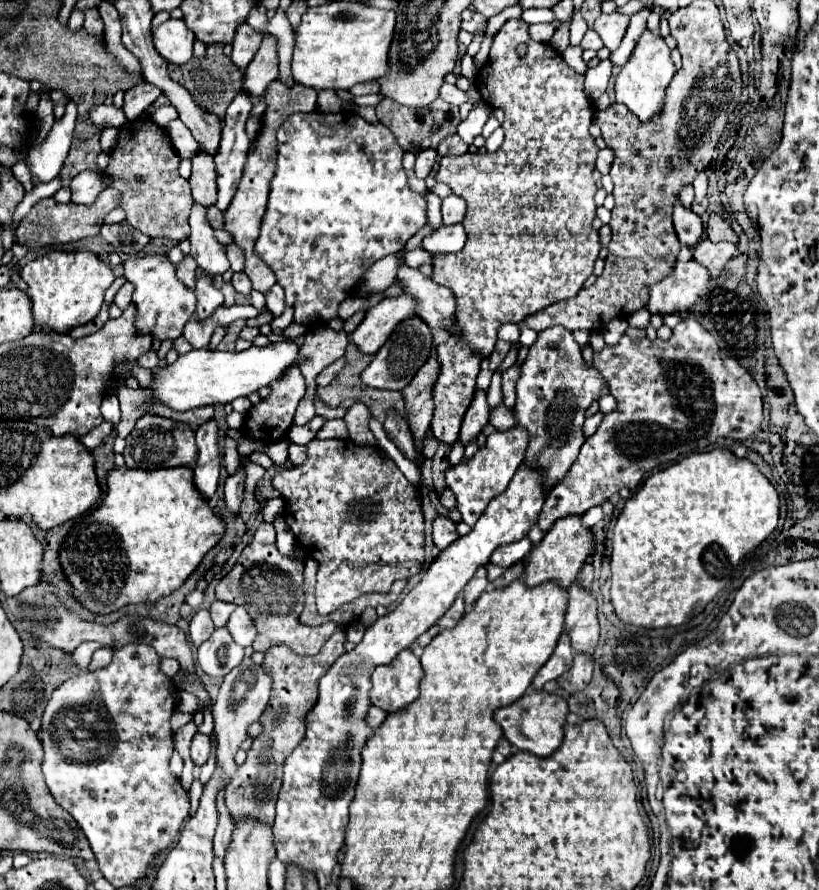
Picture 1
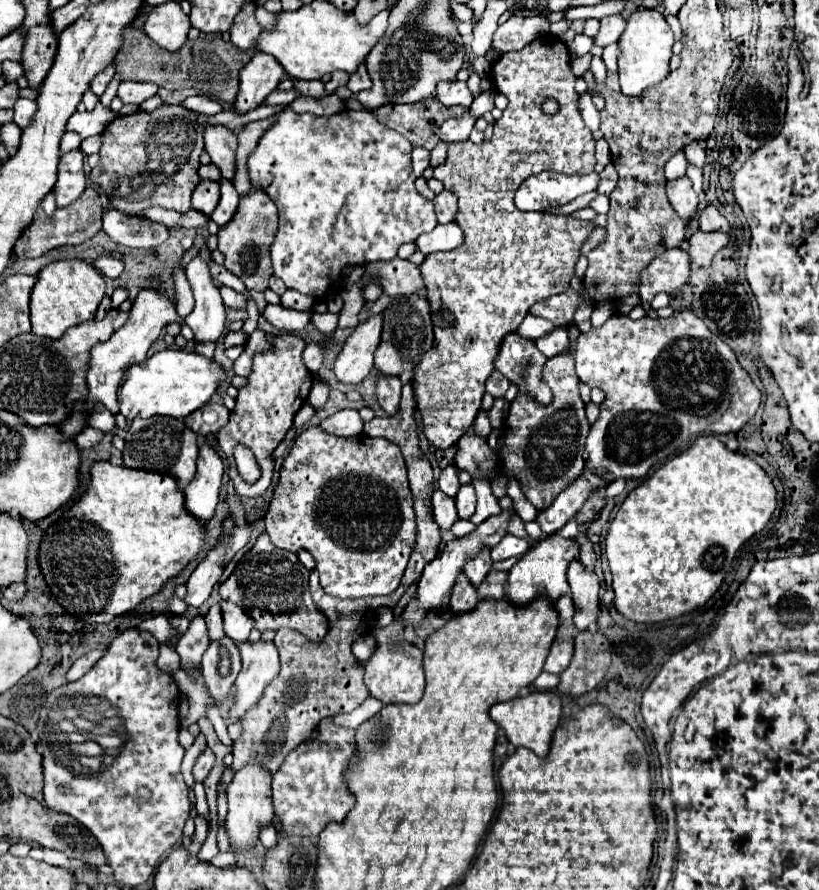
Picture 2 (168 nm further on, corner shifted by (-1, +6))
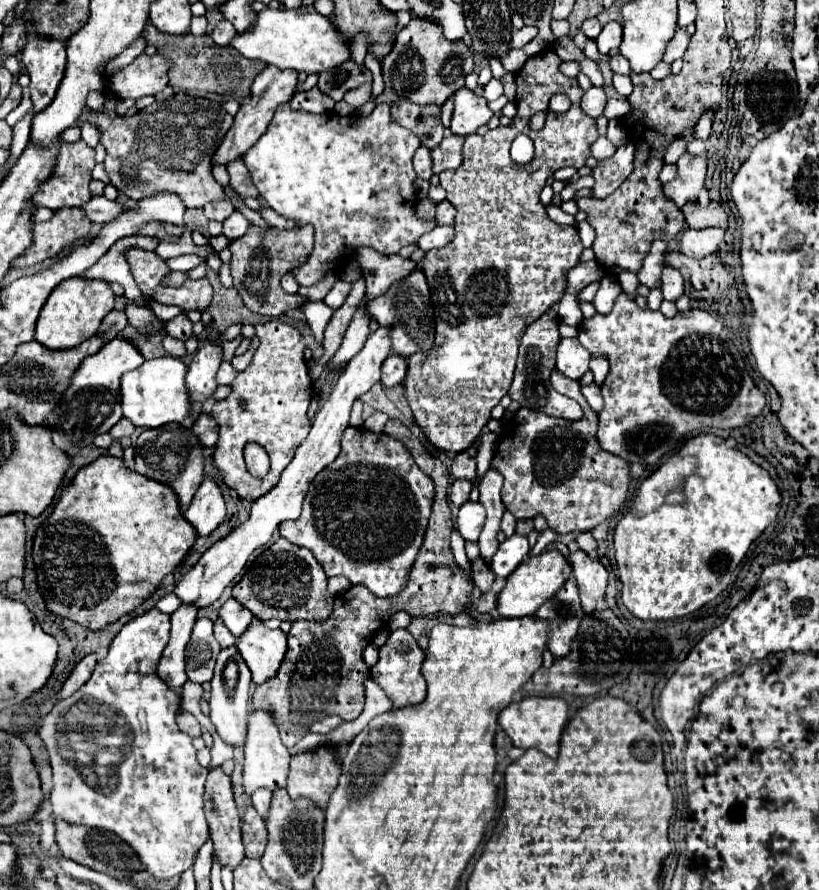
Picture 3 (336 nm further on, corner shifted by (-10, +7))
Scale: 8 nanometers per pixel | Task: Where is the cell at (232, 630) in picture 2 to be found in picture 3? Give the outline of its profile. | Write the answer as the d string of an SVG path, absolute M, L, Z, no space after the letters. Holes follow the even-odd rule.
M229 598L223 606L221 606L221 610L219 610L219 618L223 618L223 622L225 622L225 626L229 628L229 632L233 634L233 636L243 636L245 634L245 630L253 624L253 620L255 620L255 616L253 614L249 614L249 610L245 608L245 606L241 606L235 598Z

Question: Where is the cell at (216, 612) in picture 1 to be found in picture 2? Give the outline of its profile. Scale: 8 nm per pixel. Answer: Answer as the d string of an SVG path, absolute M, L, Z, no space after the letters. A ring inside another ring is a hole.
M218 605L210 607L210 611L206 613L204 621L206 621L206 625L208 625L210 641L216 641L216 639L222 639L222 637L224 637L224 629L222 629L222 613L220 613L220 607L218 607Z

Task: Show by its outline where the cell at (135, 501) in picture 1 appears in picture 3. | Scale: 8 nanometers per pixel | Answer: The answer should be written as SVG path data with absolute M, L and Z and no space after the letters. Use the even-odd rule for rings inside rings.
M99 456L95 462L91 462L89 466L81 468L75 476L75 480L71 482L71 486L61 494L59 502L55 504L55 510L53 514L49 516L49 520L45 520L37 534L35 534L35 542L33 542L33 560L35 560L35 570L37 570L37 584L39 584L39 590L47 602L47 608L57 614L57 616L63 616L63 618L69 618L89 630L99 630L103 628L105 624L109 622L115 622L117 618L133 612L139 604L143 604L161 584L161 580L171 574L183 560L185 556L191 552L193 544L195 544L195 538L197 538L197 532L193 530L193 526L189 526L189 522L185 520L183 516L183 510L179 506L179 500L177 500L177 494L169 488L169 486L163 486L161 482L155 482L151 478L145 478L129 468L125 468L123 460L115 458L115 456Z

